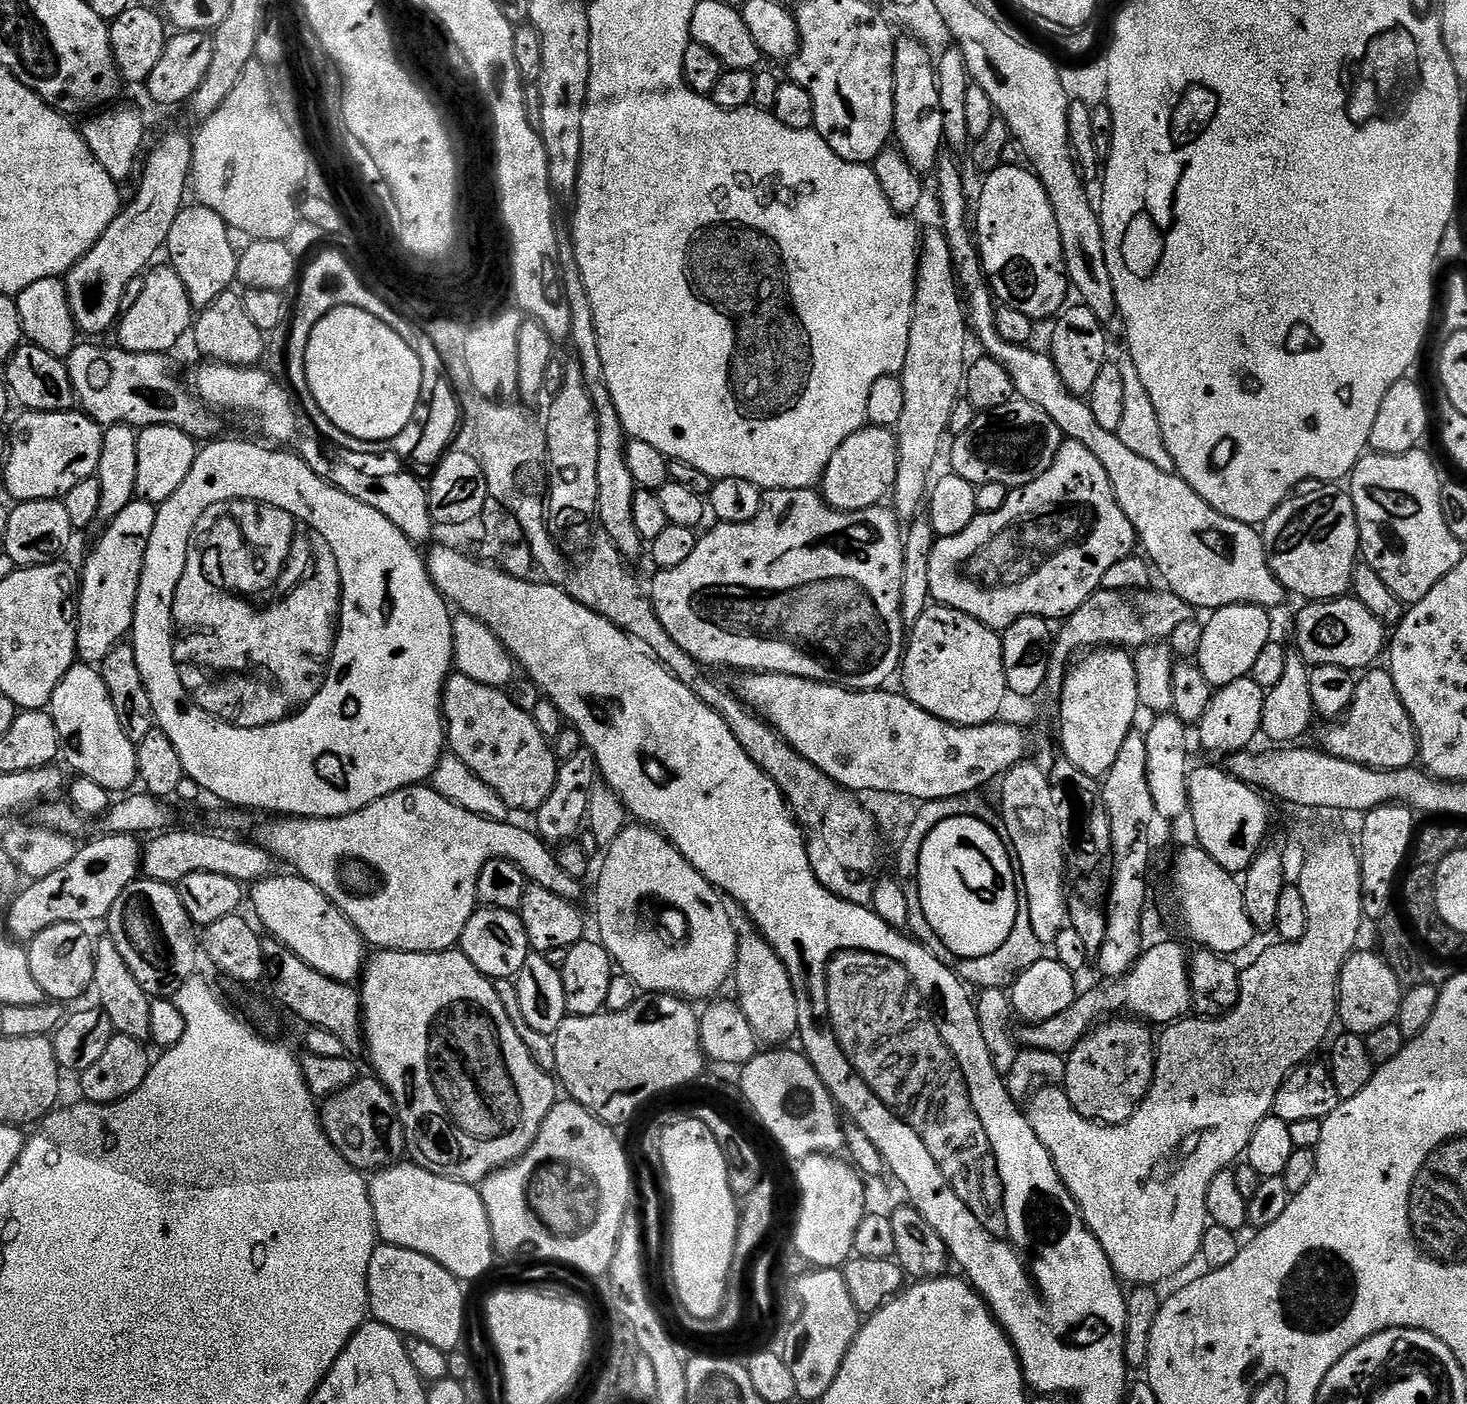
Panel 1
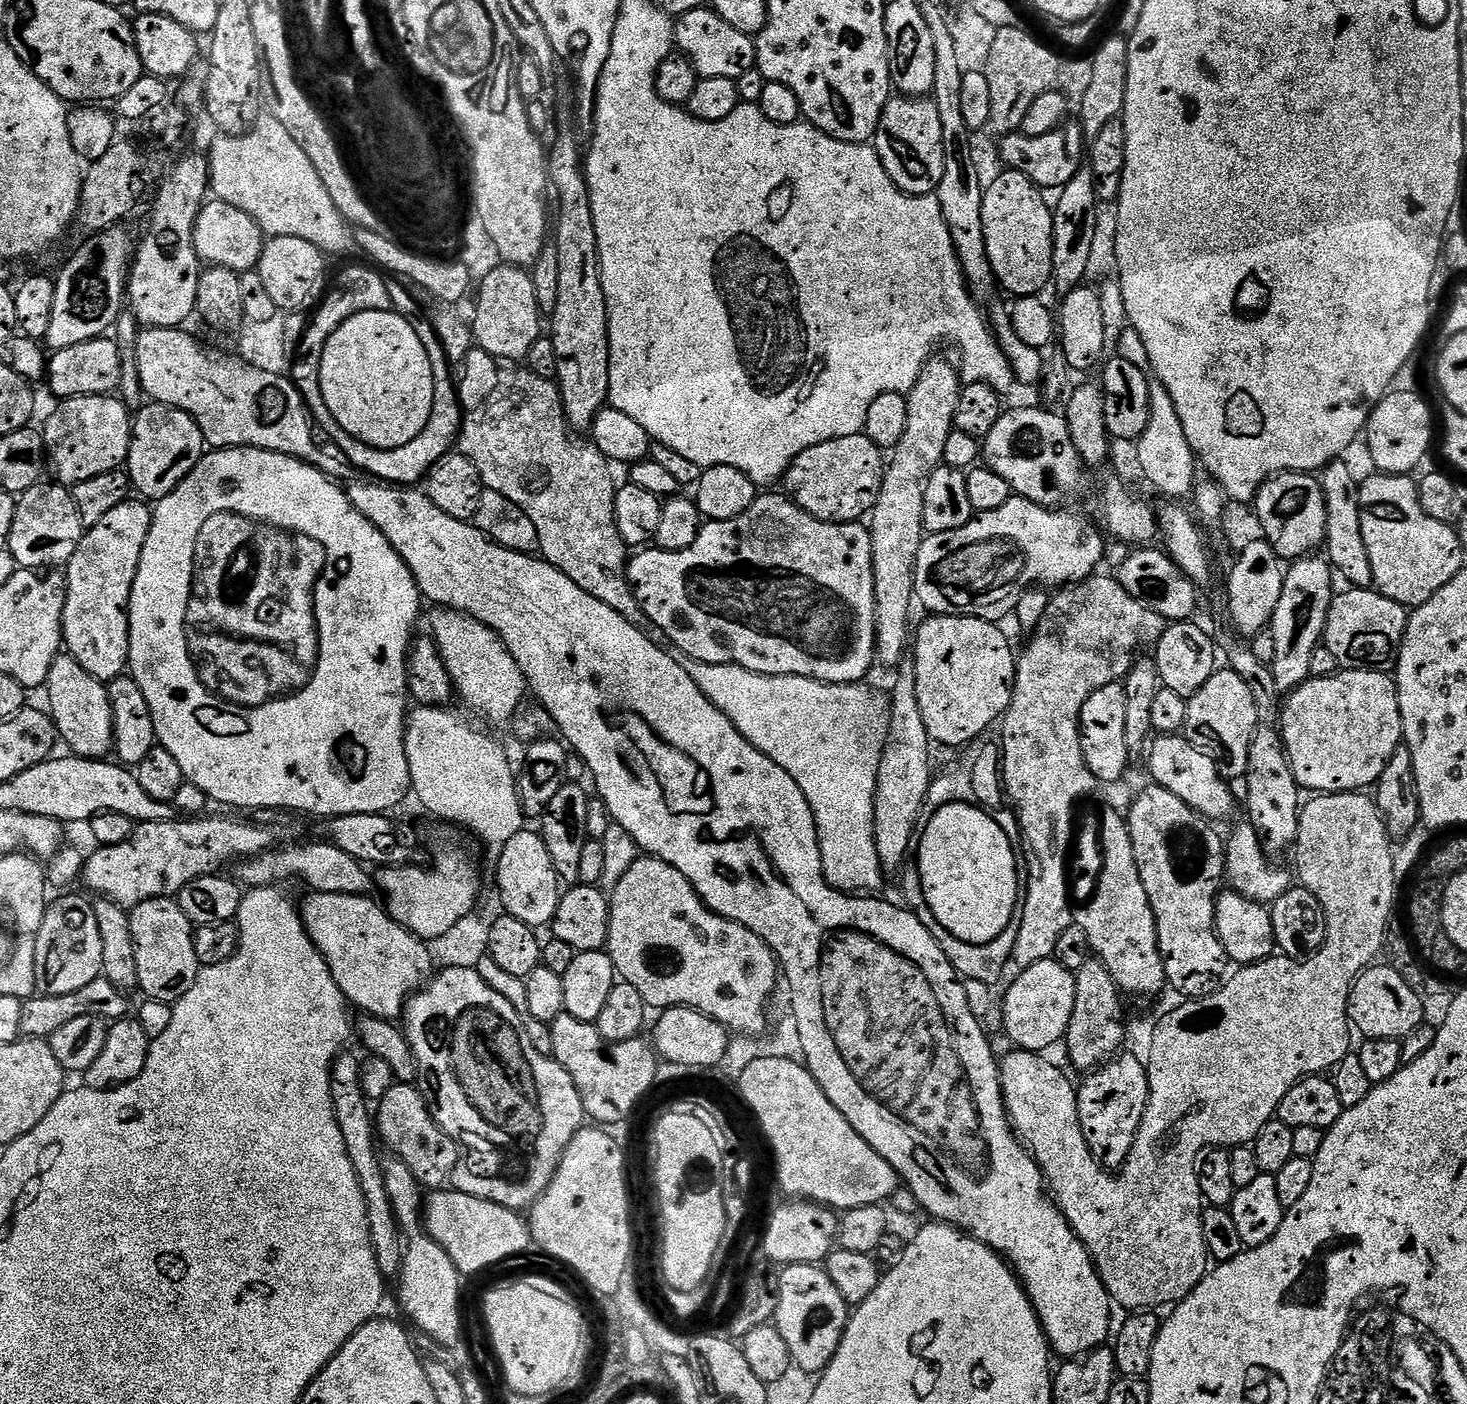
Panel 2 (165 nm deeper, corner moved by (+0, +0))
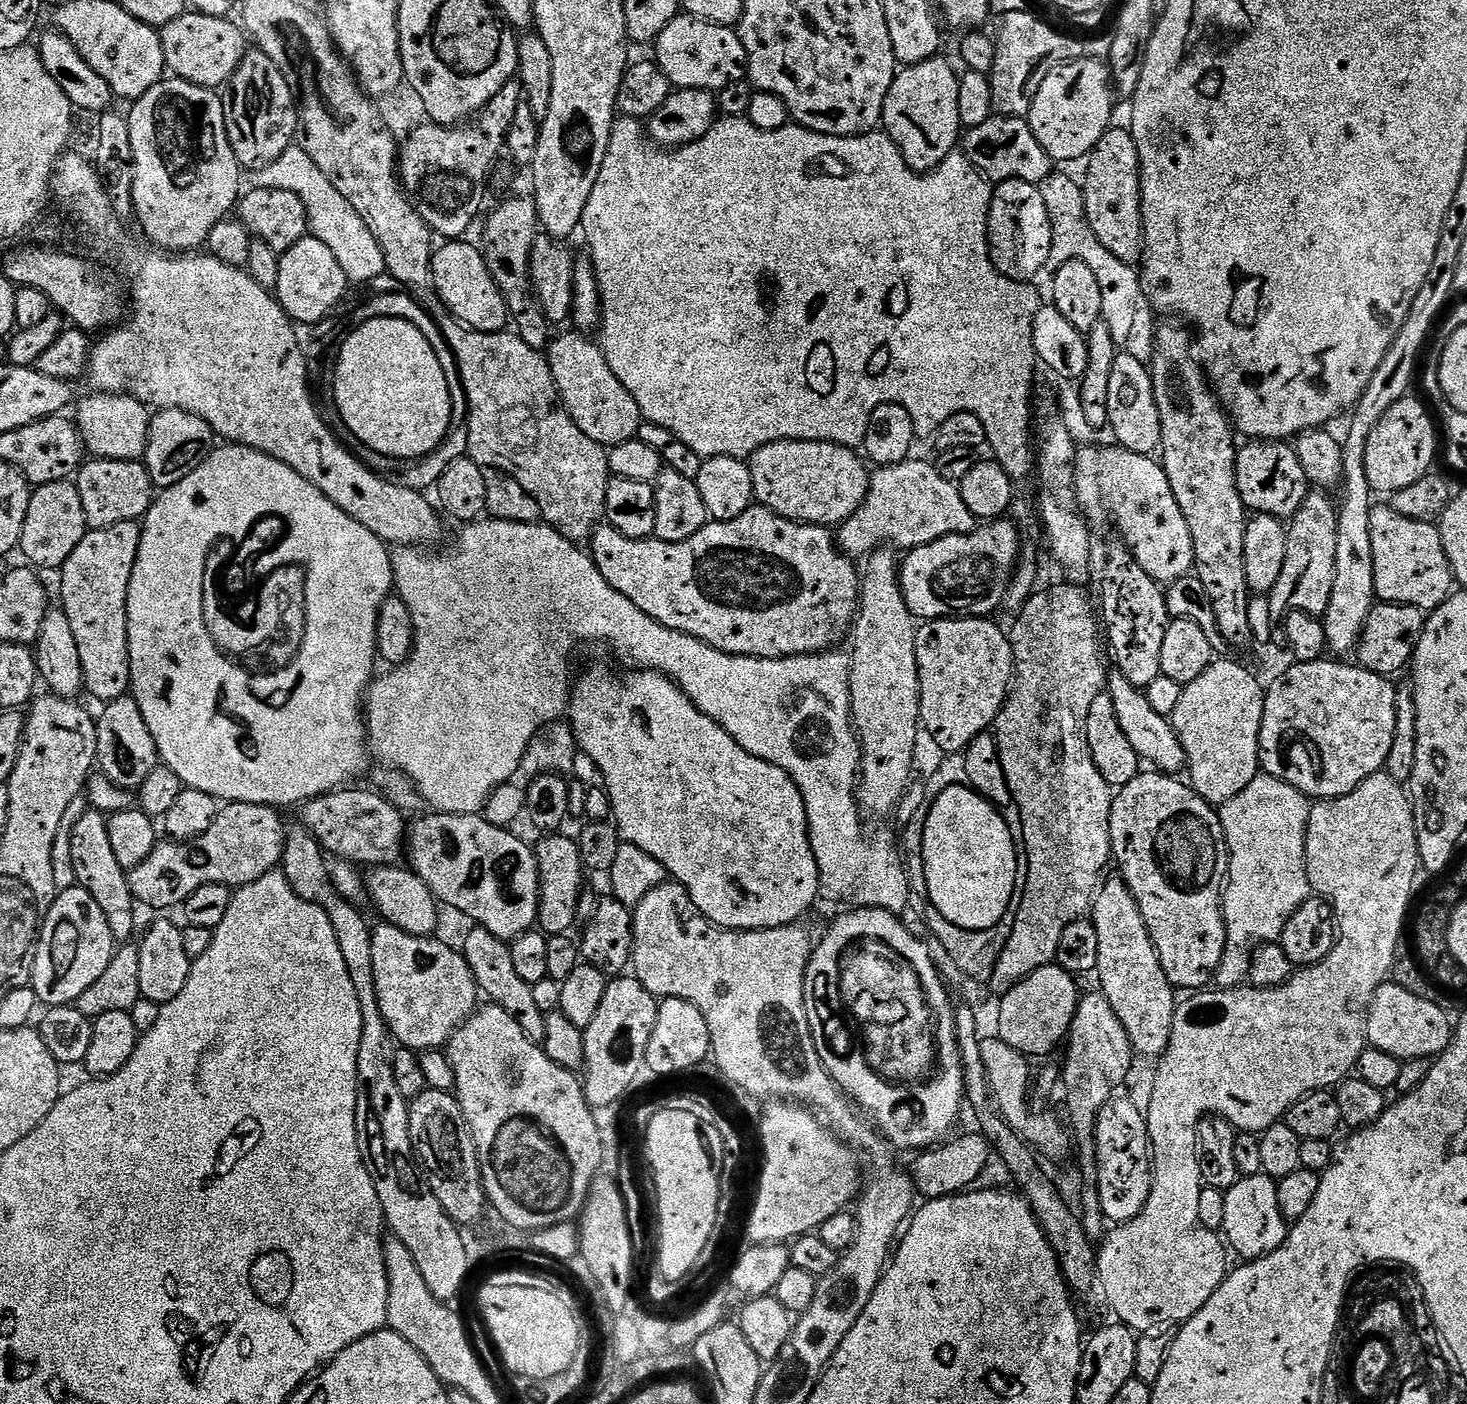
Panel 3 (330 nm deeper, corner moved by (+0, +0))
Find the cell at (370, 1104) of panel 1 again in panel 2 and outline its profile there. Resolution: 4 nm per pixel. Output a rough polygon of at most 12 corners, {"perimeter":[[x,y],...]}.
{"perimeter":[[393,1084],[374,1123],[428,1190],[462,1159],[416,1084]]}

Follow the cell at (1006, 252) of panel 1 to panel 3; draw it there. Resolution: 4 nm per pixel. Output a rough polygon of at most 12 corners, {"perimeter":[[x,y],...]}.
{"perimeter":[[1037,185],[993,187],[988,249],[1008,280],[1049,267],[1052,227]]}

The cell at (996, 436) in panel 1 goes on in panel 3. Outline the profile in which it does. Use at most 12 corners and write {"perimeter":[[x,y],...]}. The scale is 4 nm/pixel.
{"perimeter":[[1076,453],[1074,500],[1161,586],[1194,538],[1159,459]]}

